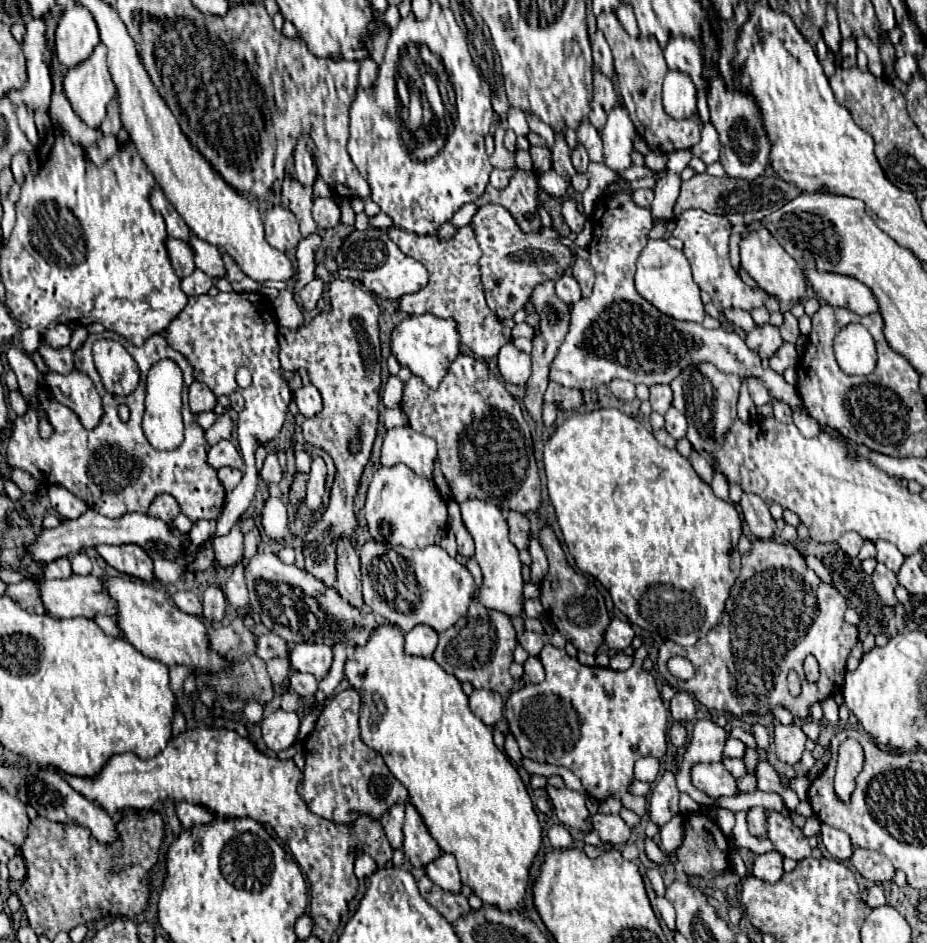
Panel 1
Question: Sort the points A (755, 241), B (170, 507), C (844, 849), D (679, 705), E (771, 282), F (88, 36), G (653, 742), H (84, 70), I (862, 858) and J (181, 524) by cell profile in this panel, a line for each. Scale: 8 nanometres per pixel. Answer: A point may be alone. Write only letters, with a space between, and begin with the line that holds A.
A E
B
C
D
F
G
H
I
J

